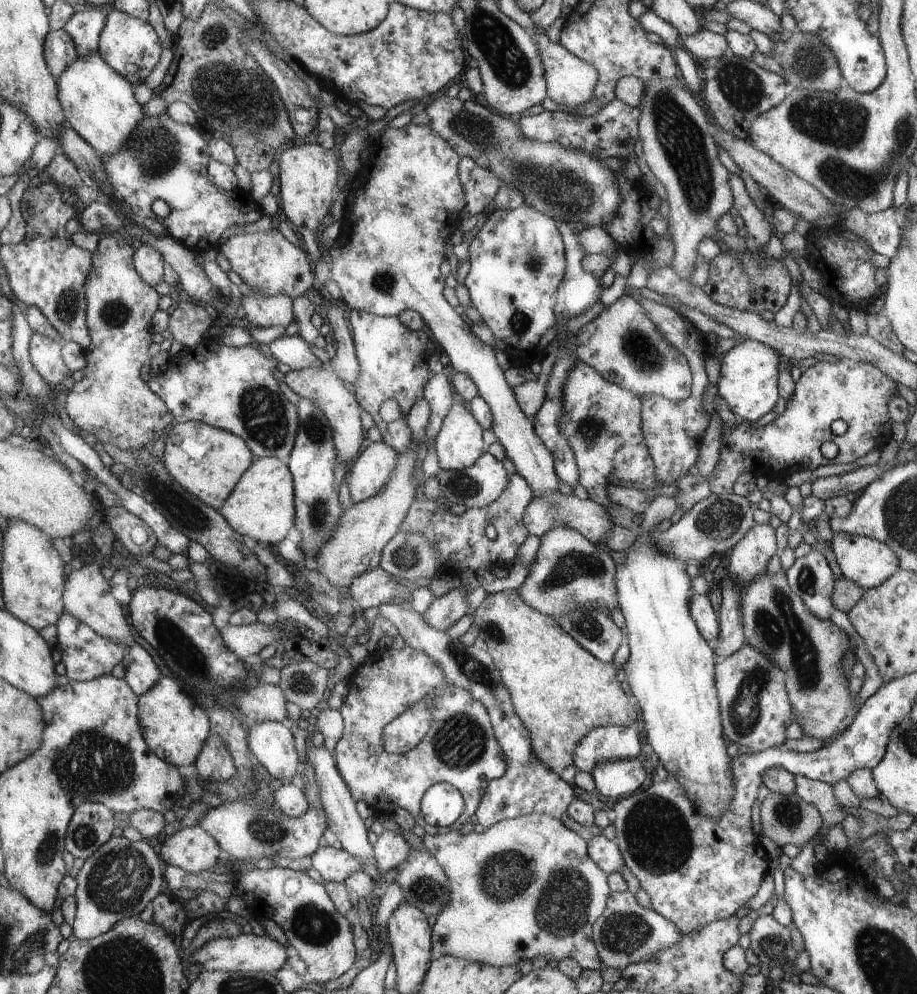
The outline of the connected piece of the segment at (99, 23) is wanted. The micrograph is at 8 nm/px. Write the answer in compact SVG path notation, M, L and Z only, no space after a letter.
M92 8L72 14L64 25L63 29L74 42L78 58L88 56L98 49L107 15L108 12L104 9Z

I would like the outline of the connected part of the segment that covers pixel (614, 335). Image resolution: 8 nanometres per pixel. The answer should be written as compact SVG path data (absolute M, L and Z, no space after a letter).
M622 296L579 330L577 356L601 376L638 396L662 396L681 402L692 396L693 372L688 360L657 330L641 302Z

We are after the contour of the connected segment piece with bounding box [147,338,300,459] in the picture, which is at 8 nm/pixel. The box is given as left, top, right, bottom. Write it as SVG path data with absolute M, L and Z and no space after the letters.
M204 338L196 348L185 348L183 354L169 358L166 370L147 384L164 400L176 423L205 423L240 436L258 457L288 459L296 446L299 415L274 378L276 366L276 358L264 356L254 344L228 347Z

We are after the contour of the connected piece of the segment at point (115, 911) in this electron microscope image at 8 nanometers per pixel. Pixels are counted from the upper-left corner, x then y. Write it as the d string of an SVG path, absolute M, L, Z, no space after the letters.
M124 836L111 837L92 856L84 861L82 868L74 871L78 884L76 918L72 922L77 939L94 939L108 933L119 921L140 915L164 887L165 868L160 856L148 842L131 842Z

